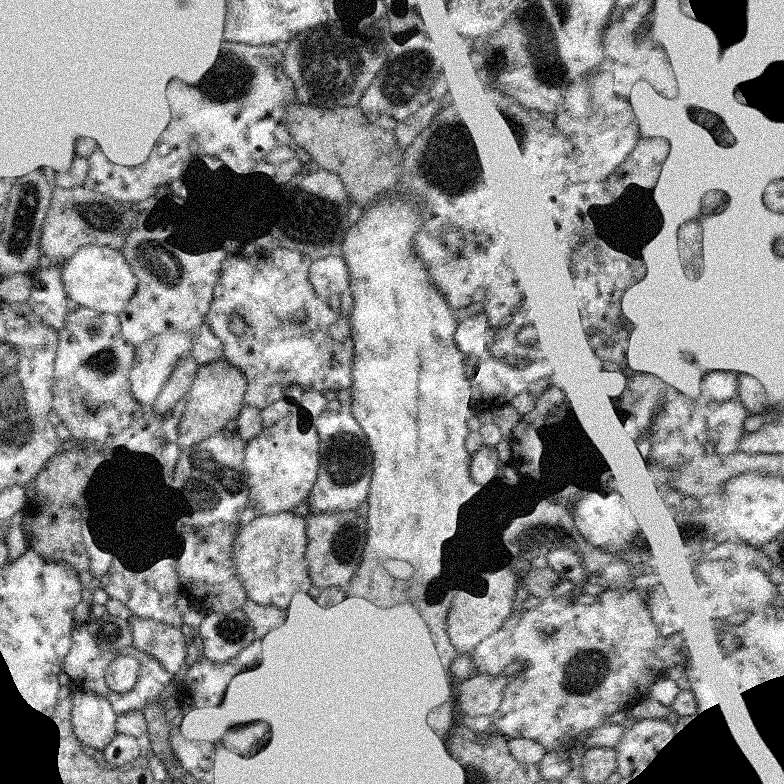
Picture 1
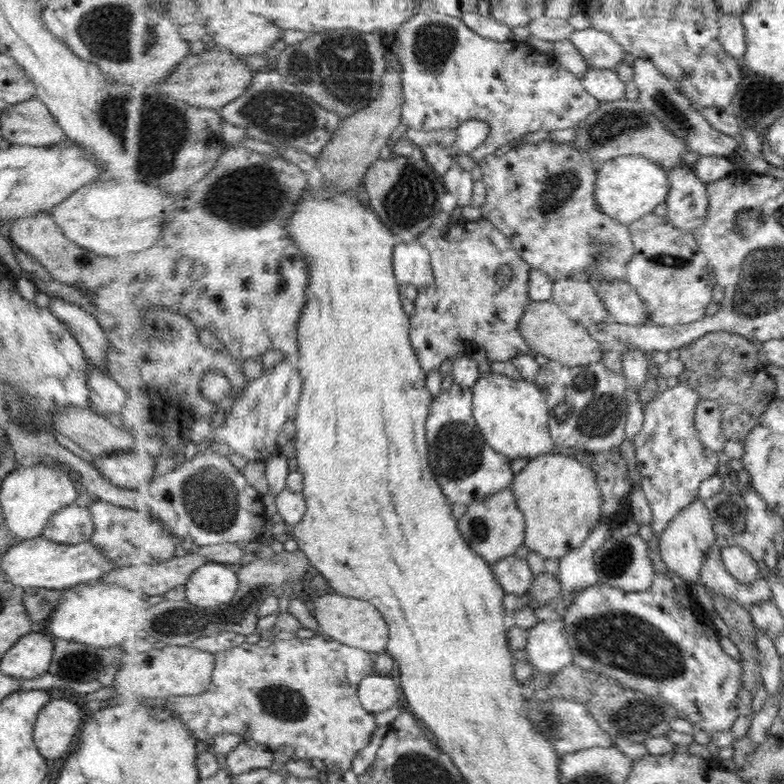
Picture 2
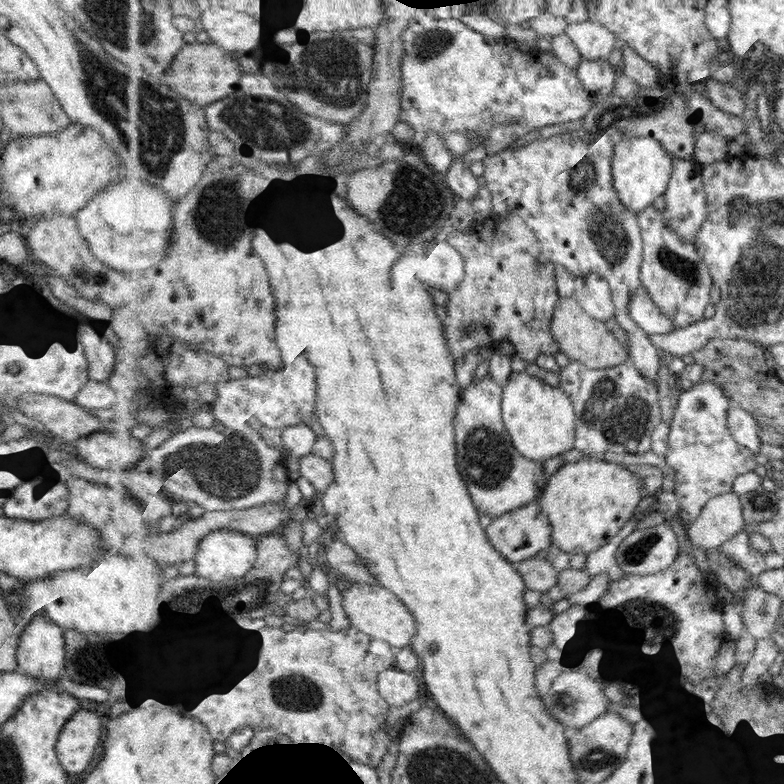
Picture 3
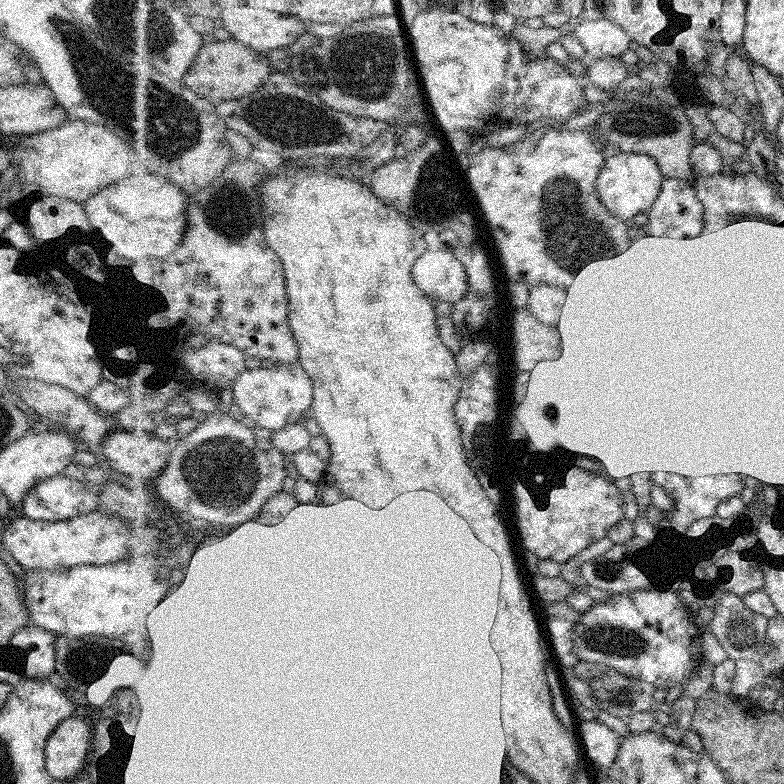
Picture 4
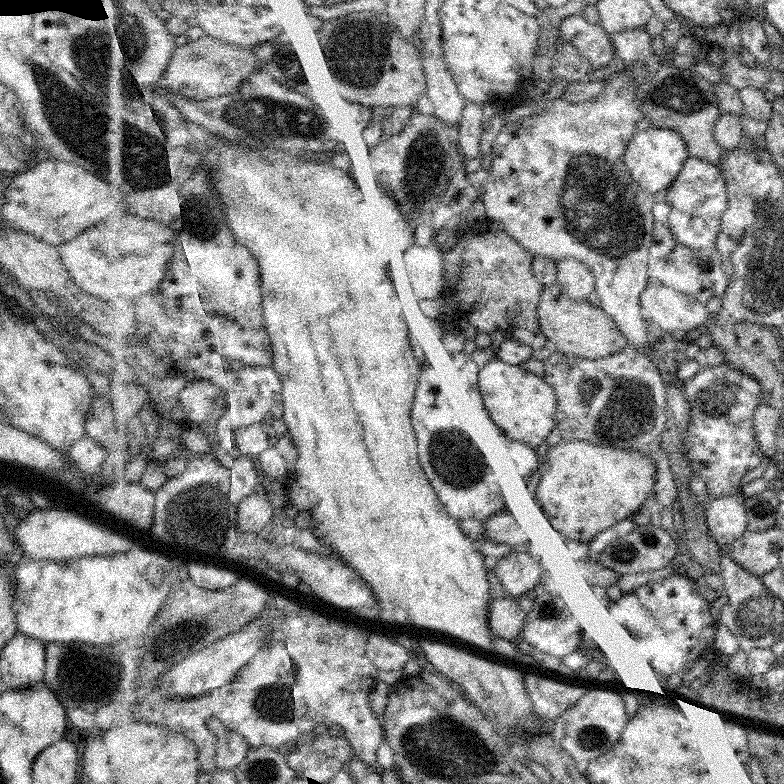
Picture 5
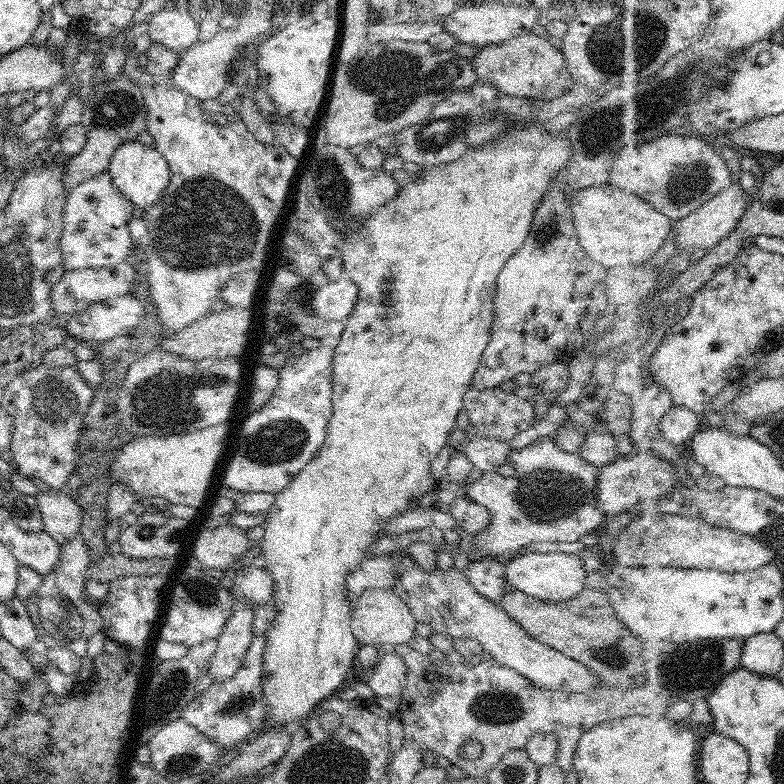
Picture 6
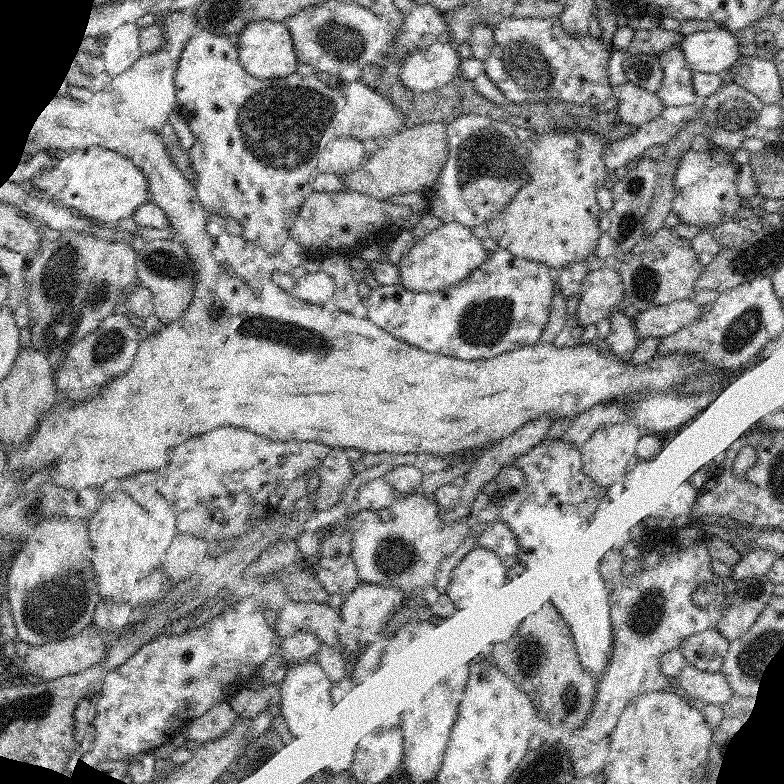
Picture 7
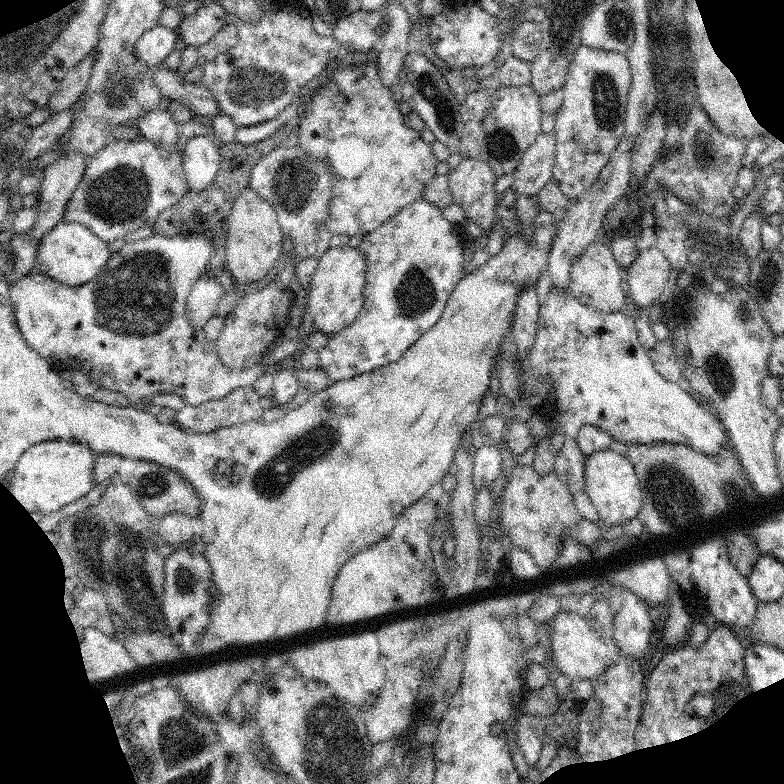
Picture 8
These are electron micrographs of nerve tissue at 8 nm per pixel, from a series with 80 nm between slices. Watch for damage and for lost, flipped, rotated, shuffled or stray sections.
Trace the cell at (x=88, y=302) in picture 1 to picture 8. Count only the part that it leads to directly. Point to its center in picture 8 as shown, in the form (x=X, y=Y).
(x=72, y=253)

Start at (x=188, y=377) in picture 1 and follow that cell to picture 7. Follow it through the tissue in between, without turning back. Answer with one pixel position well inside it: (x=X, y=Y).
(x=341, y=155)

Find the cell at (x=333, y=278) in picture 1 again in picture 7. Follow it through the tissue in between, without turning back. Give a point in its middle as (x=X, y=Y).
(x=316, y=288)

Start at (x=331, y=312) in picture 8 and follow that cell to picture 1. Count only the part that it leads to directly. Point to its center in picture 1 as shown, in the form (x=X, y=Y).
(x=279, y=464)

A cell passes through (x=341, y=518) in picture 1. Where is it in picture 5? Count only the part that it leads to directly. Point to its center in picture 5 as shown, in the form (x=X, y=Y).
(x=511, y=526)

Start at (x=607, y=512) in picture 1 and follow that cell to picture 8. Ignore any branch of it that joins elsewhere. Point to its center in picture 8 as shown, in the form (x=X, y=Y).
(x=611, y=480)

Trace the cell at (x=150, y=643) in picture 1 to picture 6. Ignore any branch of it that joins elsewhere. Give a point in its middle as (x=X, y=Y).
(x=57, y=511)

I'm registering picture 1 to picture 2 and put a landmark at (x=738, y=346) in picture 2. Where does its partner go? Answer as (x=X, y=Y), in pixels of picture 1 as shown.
(x=45, y=480)

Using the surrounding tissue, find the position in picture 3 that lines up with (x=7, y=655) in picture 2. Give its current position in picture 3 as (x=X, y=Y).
(x=19, y=654)

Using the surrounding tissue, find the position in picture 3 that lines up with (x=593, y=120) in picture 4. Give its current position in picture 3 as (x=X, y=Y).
(x=591, y=119)

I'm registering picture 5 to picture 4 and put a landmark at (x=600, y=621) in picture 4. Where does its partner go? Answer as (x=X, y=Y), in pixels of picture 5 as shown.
(x=617, y=607)

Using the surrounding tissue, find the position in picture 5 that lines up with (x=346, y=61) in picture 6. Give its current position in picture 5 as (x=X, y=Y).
(x=405, y=21)

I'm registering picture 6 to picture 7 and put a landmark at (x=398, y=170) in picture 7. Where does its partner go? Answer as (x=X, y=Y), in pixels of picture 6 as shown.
(x=235, y=327)

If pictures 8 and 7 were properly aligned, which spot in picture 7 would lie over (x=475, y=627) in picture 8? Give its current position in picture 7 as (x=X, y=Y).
(x=249, y=599)

